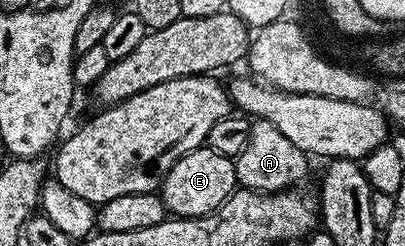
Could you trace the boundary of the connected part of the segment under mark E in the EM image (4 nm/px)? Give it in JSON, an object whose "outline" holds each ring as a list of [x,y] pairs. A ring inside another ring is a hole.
{"outline":[[[208,145],[189,151],[175,161],[175,165],[161,181],[159,194],[170,216],[179,219],[200,219],[218,211],[230,195],[238,190],[237,168],[234,160],[215,153]]]}

